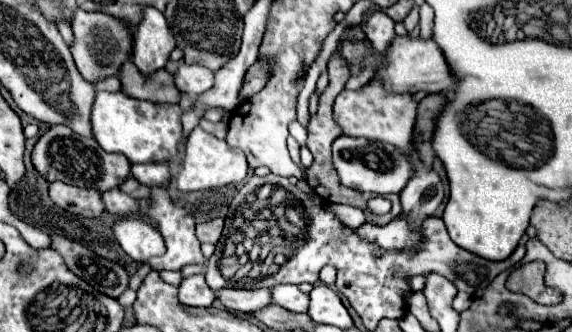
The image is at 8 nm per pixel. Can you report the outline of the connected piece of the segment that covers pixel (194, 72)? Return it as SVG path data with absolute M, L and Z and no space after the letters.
M184 64L176 72L176 86L190 96L198 96L198 94L210 90L212 82L214 82L214 74L212 74L212 70L208 70L204 66Z

